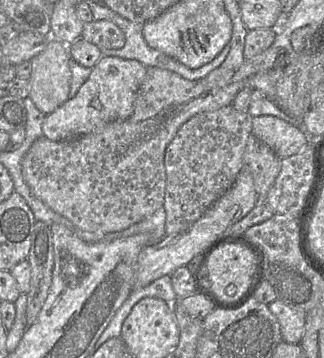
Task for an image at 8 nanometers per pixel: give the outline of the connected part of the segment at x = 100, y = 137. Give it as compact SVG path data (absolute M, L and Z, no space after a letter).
M281 62L265 71L231 83L212 88L203 79L191 81L169 70L149 67L140 85L134 110L130 117L113 121L98 131L69 141L52 141L41 136L35 140L21 161L22 176L32 193L51 210L69 220L74 229L93 233L112 233L151 216L163 206L166 189L164 156L168 144L179 127L192 116L230 105L245 86L260 90L264 97L276 102L276 83L282 76Z

